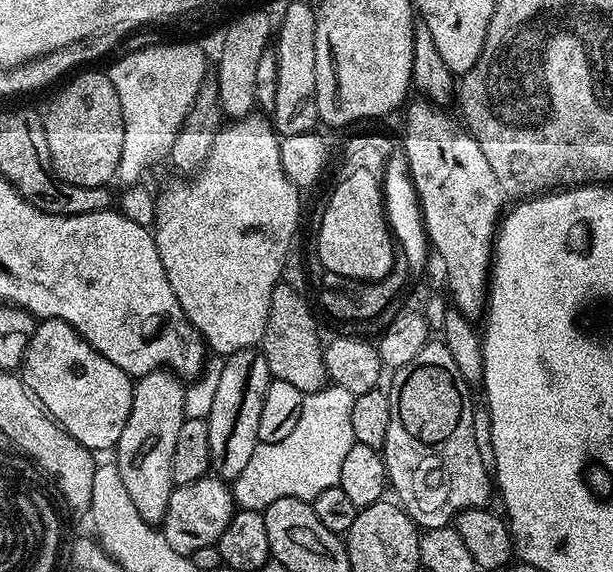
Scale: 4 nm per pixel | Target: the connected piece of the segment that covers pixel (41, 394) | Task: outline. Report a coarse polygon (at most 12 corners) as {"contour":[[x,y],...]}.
{"contour":[[61,319],[35,324],[22,378],[90,452],[111,452],[133,376]]}

